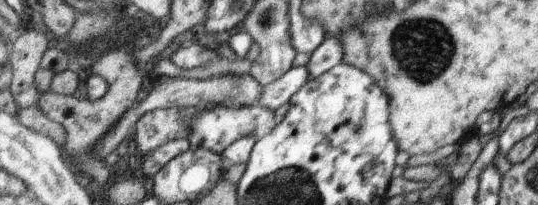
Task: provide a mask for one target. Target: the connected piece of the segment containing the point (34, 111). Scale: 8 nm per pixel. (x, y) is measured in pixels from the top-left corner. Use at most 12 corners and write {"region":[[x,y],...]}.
{"region":[[38,106],[16,115],[28,129],[49,137],[59,147],[67,140],[65,127],[47,118]]}

